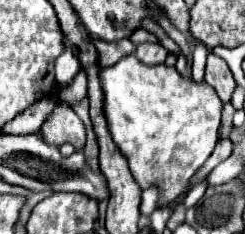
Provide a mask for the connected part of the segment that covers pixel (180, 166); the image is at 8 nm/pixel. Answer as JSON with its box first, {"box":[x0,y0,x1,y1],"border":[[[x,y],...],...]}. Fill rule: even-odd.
{"box":[101,56,223,208],"border":[[[125,56],[111,68],[101,70],[101,86],[105,92],[105,116],[109,122],[111,136],[119,146],[121,154],[129,162],[129,170],[141,190],[155,186],[159,190],[157,208],[165,208],[181,198],[187,192],[191,178],[199,172],[205,160],[211,156],[219,140],[219,124],[223,102],[217,92],[207,82],[193,82],[183,78],[175,68],[145,66],[137,62],[135,56]]]}

